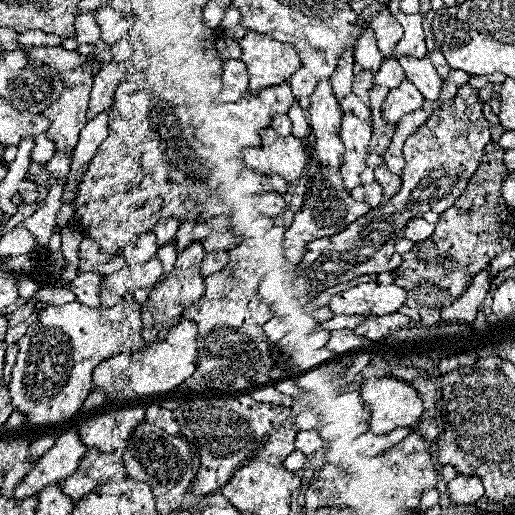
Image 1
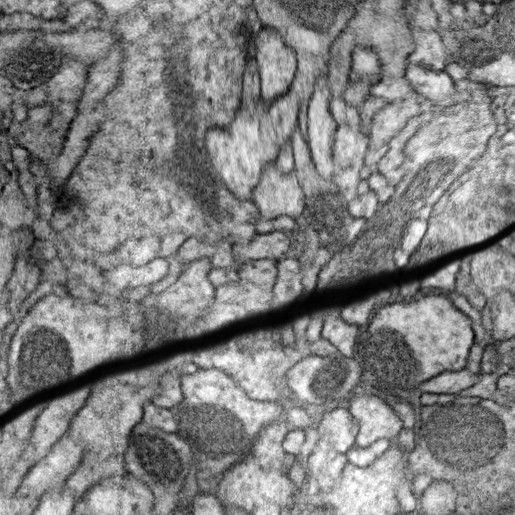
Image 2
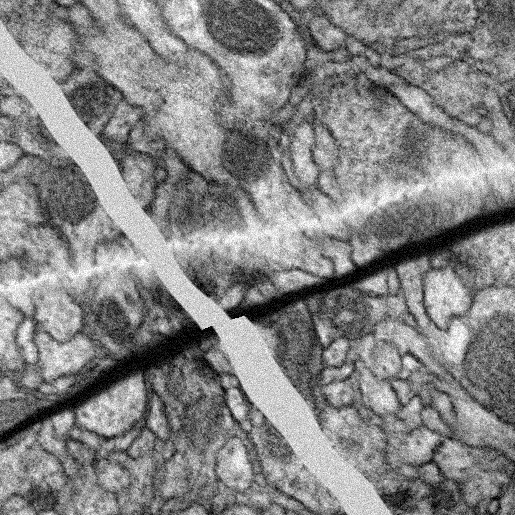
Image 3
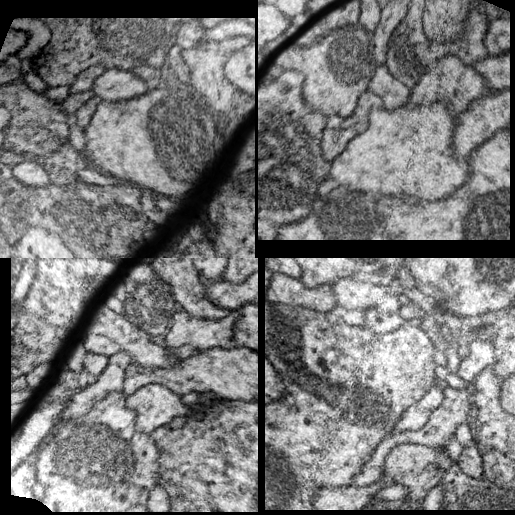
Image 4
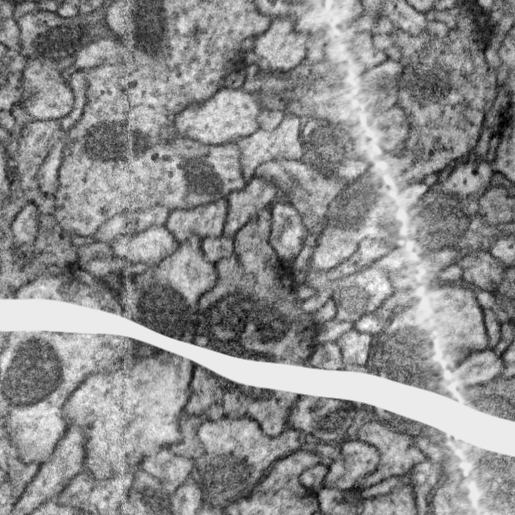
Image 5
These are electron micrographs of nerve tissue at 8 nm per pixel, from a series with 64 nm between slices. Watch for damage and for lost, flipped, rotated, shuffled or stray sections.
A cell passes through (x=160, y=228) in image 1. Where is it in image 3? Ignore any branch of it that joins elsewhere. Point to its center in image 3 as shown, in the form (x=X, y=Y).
(x=327, y=184)

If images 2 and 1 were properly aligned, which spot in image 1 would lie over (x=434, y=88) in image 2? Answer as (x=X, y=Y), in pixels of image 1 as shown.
(x=421, y=77)

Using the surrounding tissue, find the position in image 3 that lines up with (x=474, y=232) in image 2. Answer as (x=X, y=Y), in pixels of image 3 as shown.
(x=204, y=462)

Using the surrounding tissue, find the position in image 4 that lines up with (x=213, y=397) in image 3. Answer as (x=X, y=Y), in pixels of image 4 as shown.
(x=111, y=246)

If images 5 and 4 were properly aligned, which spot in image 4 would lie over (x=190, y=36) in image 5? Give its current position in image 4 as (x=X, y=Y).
(x=235, y=462)

